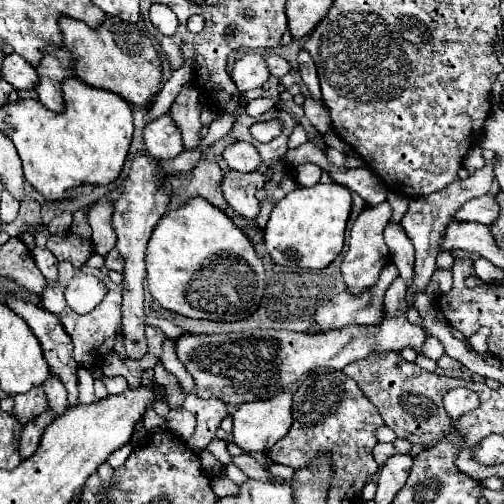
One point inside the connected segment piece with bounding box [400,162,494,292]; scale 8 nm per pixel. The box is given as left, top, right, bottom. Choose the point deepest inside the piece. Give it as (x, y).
(425, 218)

